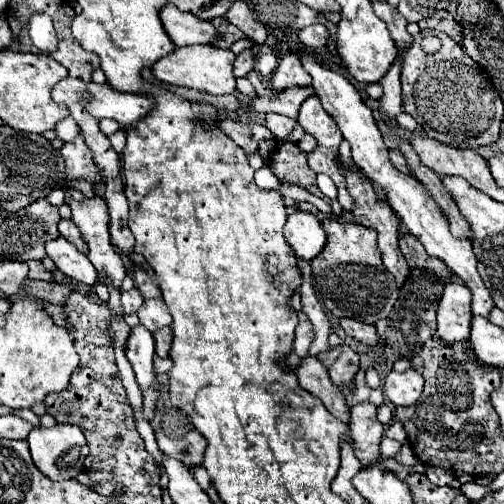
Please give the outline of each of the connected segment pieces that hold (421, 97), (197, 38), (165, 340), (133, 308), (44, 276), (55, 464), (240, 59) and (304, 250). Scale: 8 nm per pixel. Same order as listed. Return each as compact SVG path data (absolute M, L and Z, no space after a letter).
M423 31L413 35L411 47L405 49L401 55L401 63L403 63L401 85L403 85L403 109L405 109L405 113L413 115L415 121L425 129L427 135L431 135L433 139L447 143L447 145L455 145L455 147L463 147L463 149L475 149L475 147L491 145L493 141L497 141L499 125L503 119L503 101L499 99L499 93L495 91L491 79L461 49L461 45L457 45L457 43L453 43L453 39L449 39L449 35L439 33L439 39L443 41L443 45L433 55L427 55L421 51L421 45L419 45L421 37L423 37Z
M167 3L159 11L165 33L173 41L175 47L183 45L201 45L211 43L215 39L215 27L209 21L201 21L195 13L181 11Z
M161 327L153 335L155 335L155 353L159 357L167 357L169 355L169 347L173 343L173 331L171 331L171 327Z
M133 287L131 291L123 291L121 293L121 305L123 305L123 311L129 315L129 313L137 313L139 307L143 303L143 297L141 293Z
M29 261L29 279L53 283L53 275L43 267L41 261Z
M57 423L55 427L35 427L29 433L29 449L35 467L47 475L53 481L63 481L63 479L73 479L77 473L83 471L83 459L87 457L87 443L83 437L83 431L77 425L69 423Z
M245 49L235 59L235 77L245 77L253 69L253 65L255 65L253 53L251 53L251 49Z
M295 211L289 215L283 233L295 255L305 261L311 261L325 245L325 231L321 221L309 211Z

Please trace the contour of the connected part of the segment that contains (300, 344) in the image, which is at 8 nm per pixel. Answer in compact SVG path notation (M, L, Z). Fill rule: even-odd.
M299 313L299 325L295 329L295 343L293 343L293 351L299 355L299 357L305 357L307 351L309 351L309 345L313 341L315 333L313 333L313 325L311 321L307 319L305 313Z

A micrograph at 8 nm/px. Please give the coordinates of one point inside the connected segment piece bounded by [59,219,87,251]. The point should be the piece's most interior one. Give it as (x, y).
(67, 228)

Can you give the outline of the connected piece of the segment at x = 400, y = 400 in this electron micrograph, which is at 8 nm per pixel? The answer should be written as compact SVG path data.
M409 369L405 373L389 371L383 383L385 399L397 407L413 405L421 397L421 391L423 391L423 377L415 369Z

